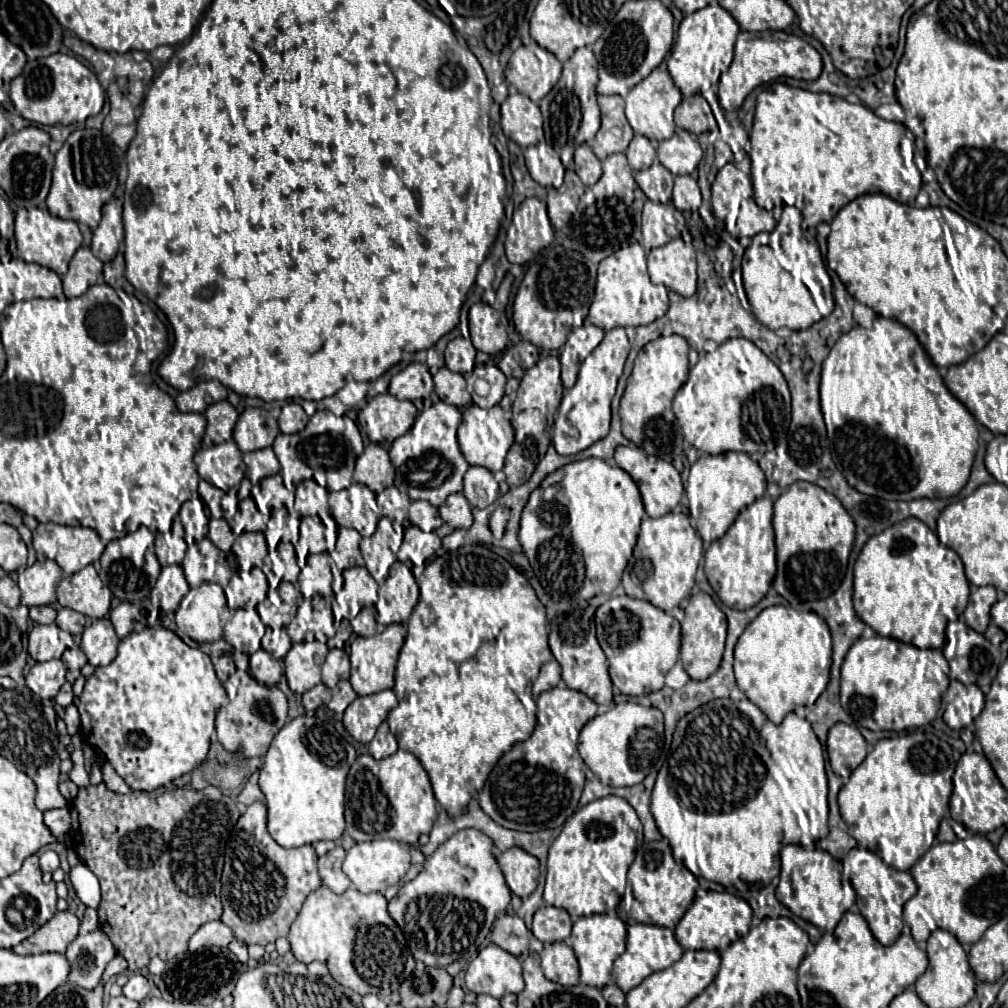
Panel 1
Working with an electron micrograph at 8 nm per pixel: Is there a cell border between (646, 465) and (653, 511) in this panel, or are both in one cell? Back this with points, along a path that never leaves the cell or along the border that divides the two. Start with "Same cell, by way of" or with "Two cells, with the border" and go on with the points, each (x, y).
Same cell, by way of (649, 477), (663, 507)

